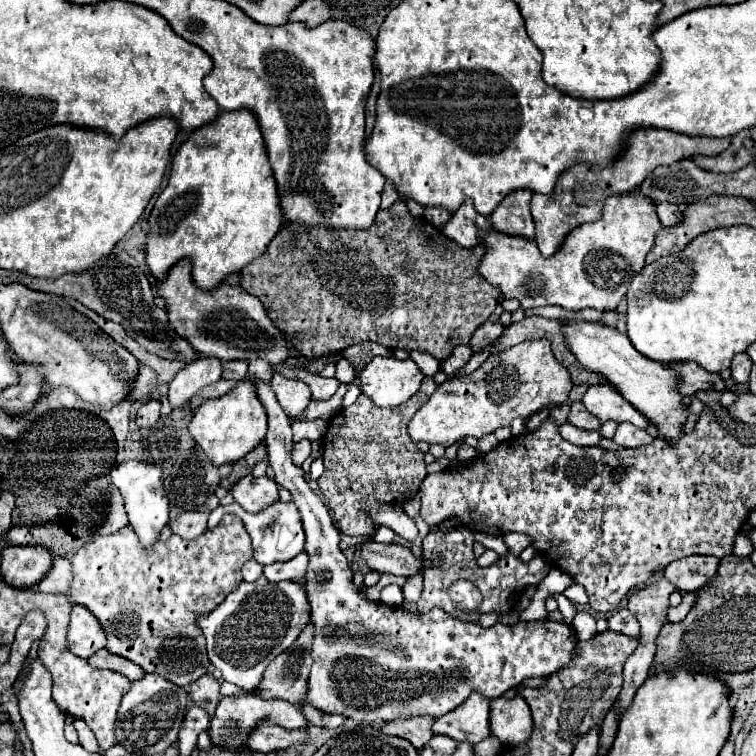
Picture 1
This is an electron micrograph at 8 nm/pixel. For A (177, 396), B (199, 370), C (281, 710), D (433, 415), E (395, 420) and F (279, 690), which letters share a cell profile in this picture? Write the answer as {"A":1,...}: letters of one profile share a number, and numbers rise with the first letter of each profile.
{"A":1,"B":1,"C":2,"D":3,"E":4,"F":5}

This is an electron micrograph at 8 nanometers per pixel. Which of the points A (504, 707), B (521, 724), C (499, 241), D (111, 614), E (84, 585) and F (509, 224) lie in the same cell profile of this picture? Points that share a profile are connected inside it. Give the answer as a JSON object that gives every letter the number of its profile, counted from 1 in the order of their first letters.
{"A":1,"B":1,"C":2,"D":3,"E":3,"F":4}

